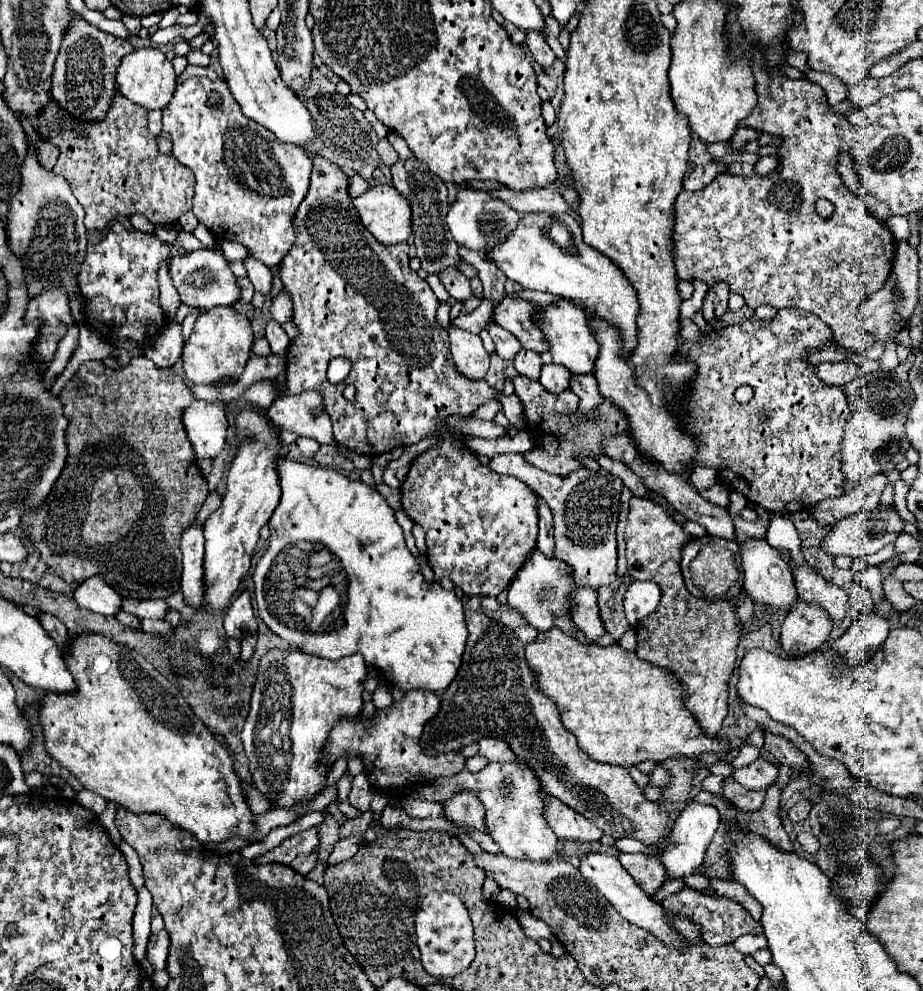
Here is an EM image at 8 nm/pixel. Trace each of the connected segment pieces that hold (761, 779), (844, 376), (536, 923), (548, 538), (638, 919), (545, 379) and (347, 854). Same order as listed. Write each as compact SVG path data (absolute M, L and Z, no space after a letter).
M757 758L755 762L737 768L733 778L749 790L765 790L771 782L777 780L777 768L767 758Z
M831 362L819 364L815 368L817 378L827 386L843 386L843 384L847 384L859 376L859 374L847 374L847 372L849 370L845 364L831 364Z
M515 910L515 916L525 932L525 936L529 938L551 938L551 930L541 922L541 920L535 920L535 916L531 916L529 910Z
M537 496L537 514L539 514L539 534L537 534L537 548L547 554L553 556L553 516L551 510L547 506L547 502Z
M587 852L585 856L579 856L579 872L583 874L583 878L587 878L587 880L617 908L617 912L619 912L625 920L629 920L629 922L633 922L635 926L641 926L641 928L653 932L659 940L663 940L665 944L669 944L669 946L673 946L673 948L681 948L681 946L683 946L681 936L671 930L671 926L669 926L667 920L663 920L663 918L665 918L665 912L663 912L661 904L653 902L653 900L637 886L637 882L633 880L633 876L631 876L627 870L623 870L623 866L619 864L619 860L617 860L615 856L597 854L597 852Z
M547 364L541 370L541 378L539 382L553 394L563 392L565 388L569 388L569 376L571 372L565 366L557 366L557 364Z
M349 836L349 838L339 840L335 844L335 850L331 852L331 856L327 860L327 866L335 866L337 862L343 862L343 860L351 858L357 850L359 850L359 836Z

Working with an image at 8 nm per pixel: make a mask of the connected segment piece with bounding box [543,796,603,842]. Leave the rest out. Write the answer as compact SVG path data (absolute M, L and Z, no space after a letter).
M543 796L543 802L545 802L545 820L559 838L591 842L603 836L603 832L593 822L583 818L579 812L571 810L561 800L553 796Z

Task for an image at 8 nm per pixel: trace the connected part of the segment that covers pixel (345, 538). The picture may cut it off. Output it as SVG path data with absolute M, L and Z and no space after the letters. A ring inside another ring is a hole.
M287 456L275 458L275 466L283 494L279 508L269 520L269 548L257 562L253 574L255 600L261 620L279 638L291 646L295 644L307 654L327 660L363 654L367 666L381 668L383 678L395 688L429 692L445 690L461 666L461 656L467 644L463 604L457 600L453 590L445 590L437 582L425 582L387 500L377 492L375 486L369 486L361 480L349 480L331 468L311 466ZM325 586L335 586L339 604L323 620L319 632L305 632L303 626L301 630L293 628L293 592L297 588L311 588L313 592L321 592Z

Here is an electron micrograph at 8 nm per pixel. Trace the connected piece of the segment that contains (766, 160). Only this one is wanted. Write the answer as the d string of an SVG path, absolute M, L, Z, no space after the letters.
M763 156L763 158L759 158L759 162L755 164L755 172L761 174L761 176L767 176L769 172L777 170L777 166L779 166L779 160L777 160L775 156Z

